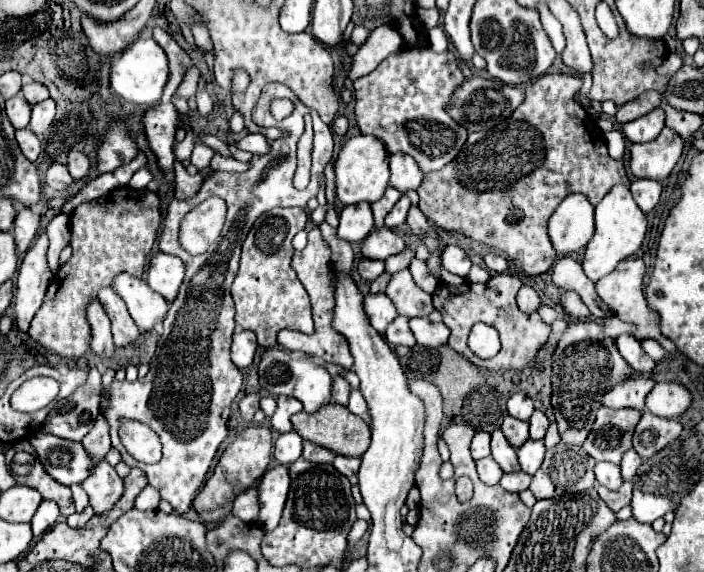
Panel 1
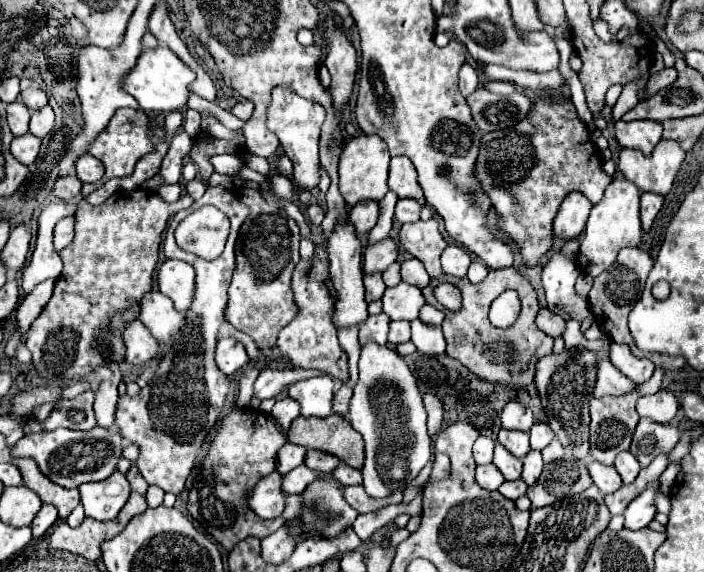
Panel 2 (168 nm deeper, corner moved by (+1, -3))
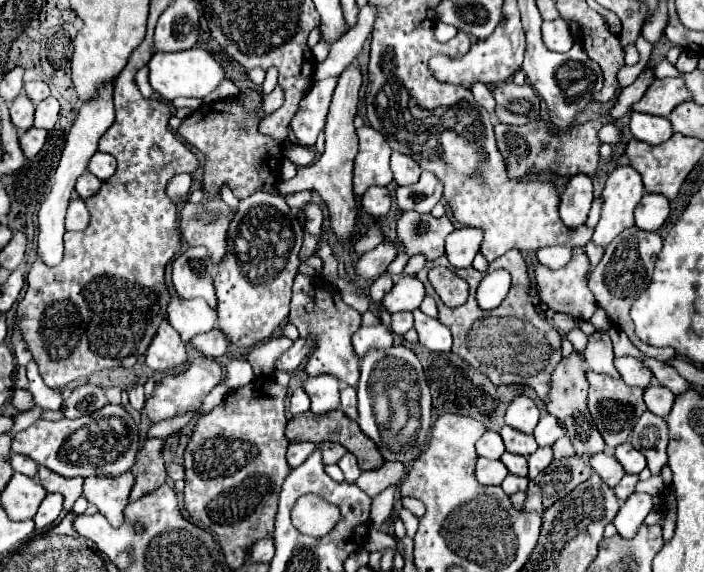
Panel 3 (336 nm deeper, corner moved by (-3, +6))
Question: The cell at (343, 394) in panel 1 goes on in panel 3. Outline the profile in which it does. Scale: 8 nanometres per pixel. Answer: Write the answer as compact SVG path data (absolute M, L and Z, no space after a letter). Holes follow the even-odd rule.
M347 386L341 390L341 410L351 420L357 420L357 392L355 392L355 388Z

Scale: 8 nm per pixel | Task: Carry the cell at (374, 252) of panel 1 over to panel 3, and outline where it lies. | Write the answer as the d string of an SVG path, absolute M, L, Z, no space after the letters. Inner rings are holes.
M381 242L377 248L369 250L367 254L363 254L357 260L357 264L355 264L357 276L361 276L363 280L375 280L377 276L385 274L387 266L393 262L395 254L397 252L391 242Z

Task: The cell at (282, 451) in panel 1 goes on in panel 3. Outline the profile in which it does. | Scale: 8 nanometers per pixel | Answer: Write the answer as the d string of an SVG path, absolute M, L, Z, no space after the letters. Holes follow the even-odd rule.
M299 442L299 444L289 444L289 450L287 450L287 462L291 468L297 468L301 466L309 454L315 450L315 444L313 442Z

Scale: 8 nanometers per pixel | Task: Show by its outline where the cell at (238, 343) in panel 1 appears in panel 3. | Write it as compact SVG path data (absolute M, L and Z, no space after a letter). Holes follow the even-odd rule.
M209 330L205 334L197 334L191 340L193 348L197 348L207 358L221 358L229 350L229 340L225 340L225 334L215 330Z

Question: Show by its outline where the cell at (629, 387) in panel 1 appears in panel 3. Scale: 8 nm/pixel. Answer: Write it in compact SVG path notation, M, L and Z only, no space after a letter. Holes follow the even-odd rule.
M603 332L601 338L597 338L595 334L589 336L587 348L585 348L585 352L583 352L589 368L593 368L593 370L599 372L599 374L609 374L609 376L613 376L613 378L619 378L619 372L617 372L615 366L613 366L611 354L613 354L613 346L609 344L607 332Z

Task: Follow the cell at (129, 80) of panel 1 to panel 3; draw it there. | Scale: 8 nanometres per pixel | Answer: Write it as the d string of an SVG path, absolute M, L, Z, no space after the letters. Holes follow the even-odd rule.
M191 48L183 52L157 52L149 62L149 70L151 86L167 100L173 100L177 96L205 98L227 78L221 62L215 60L215 56L203 48Z

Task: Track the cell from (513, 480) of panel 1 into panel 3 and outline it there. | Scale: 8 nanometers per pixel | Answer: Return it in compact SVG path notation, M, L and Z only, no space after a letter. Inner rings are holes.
M509 474L509 476L503 480L501 488L505 490L507 496L511 496L511 494L515 494L515 492L525 492L525 490L527 490L527 484L529 484L527 478L519 478L519 476Z

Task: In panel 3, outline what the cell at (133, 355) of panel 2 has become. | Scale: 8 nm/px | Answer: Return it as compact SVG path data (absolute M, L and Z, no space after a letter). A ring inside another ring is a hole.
M163 322L145 354L145 364L153 370L173 370L183 366L187 362L185 346L187 344L181 340L181 336L177 336L171 324Z

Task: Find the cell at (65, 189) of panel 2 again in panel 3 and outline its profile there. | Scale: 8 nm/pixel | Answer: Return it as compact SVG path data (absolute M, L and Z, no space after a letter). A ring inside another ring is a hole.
M85 172L85 174L77 180L77 186L75 186L77 194L79 194L83 200L89 198L89 196L95 196L95 194L99 192L99 188L101 188L101 180L97 180L97 176L93 176L91 172Z

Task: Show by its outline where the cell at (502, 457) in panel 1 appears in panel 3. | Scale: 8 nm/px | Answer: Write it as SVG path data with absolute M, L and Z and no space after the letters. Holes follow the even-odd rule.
M505 452L501 456L501 462L507 466L507 470L515 476L527 476L527 458L525 456L519 456L519 454L511 454L511 452Z

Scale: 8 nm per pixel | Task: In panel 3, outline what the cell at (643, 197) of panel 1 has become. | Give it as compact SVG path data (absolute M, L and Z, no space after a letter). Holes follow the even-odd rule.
M645 194L635 208L635 224L641 230L659 230L669 216L669 200L661 194Z

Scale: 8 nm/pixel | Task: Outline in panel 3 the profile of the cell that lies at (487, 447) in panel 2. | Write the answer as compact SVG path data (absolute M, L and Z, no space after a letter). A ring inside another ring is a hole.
M485 432L477 442L477 454L483 458L499 460L505 452L505 444L499 432Z

